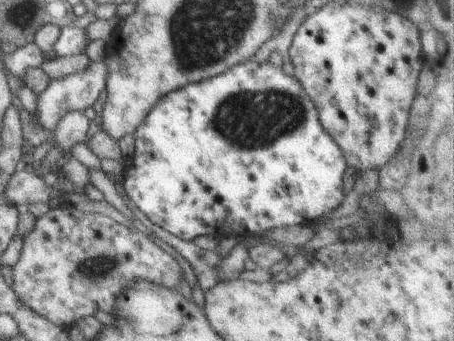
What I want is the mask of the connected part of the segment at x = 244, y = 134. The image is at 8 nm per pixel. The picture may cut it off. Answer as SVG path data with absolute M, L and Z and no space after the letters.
M245 61L234 65L218 76L200 81L199 84L192 83L183 89L169 92L156 103L156 106L153 106L148 116L133 134L135 153L127 161L123 171L125 194L154 224L185 241L192 241L196 236L204 234L219 240L233 234L246 240L248 236L260 236L271 228L286 228L294 226L294 224L305 225L314 222L322 214L332 212L345 196L342 178L344 178L347 162L340 152L340 148L334 144L334 140L320 126L314 104L308 100L308 94L300 86L301 84L295 75L293 77L286 75L282 68L278 69L266 61L261 64Z

